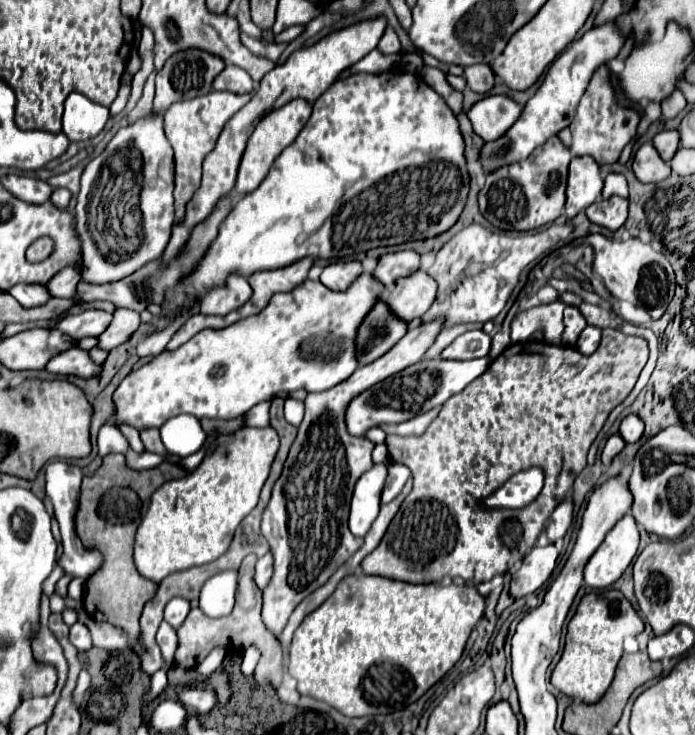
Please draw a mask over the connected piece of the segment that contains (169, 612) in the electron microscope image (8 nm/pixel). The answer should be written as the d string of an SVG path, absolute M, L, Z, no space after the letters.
M172 598L168 604L166 604L166 610L164 610L164 620L168 622L168 624L172 624L174 628L178 628L184 620L186 620L186 616L188 616L188 612L190 612L190 602L186 600L186 598Z

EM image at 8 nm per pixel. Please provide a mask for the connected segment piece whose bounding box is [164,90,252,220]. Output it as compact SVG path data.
M212 90L210 94L202 98L192 98L178 102L170 106L170 110L164 114L164 132L168 142L174 148L174 158L176 158L176 188L174 188L174 206L176 206L176 220L182 220L184 210L192 194L200 186L200 176L202 176L202 160L206 154L212 152L224 124L242 108L250 102L250 94L230 94L230 92L216 92Z

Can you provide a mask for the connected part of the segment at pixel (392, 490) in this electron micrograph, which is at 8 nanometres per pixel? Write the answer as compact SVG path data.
M390 464L388 466L388 482L386 482L386 488L382 492L382 502L388 504L392 502L404 488L404 484L408 482L410 478L410 470L406 466L400 466L400 464Z

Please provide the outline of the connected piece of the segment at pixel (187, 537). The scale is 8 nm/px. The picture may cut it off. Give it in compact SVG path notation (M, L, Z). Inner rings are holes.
M272 426L242 428L228 436L218 436L208 448L200 466L180 480L162 484L136 532L134 562L138 572L160 582L172 572L208 564L220 558L234 536L236 526L258 504L260 490L270 474L280 440Z

